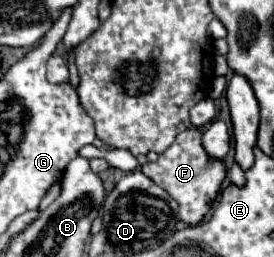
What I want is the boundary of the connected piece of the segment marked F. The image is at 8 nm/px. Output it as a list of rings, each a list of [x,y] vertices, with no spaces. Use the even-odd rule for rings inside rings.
[[[192,126],[192,128],[184,130],[182,134],[178,134],[174,144],[168,150],[164,150],[156,162],[146,162],[142,166],[142,172],[148,178],[154,178],[154,182],[158,182],[158,186],[162,186],[180,204],[178,216],[186,224],[198,224],[210,212],[212,202],[216,200],[222,180],[224,180],[224,174],[226,174],[226,168],[220,162],[220,178],[210,178],[212,160],[202,150],[200,138],[202,138],[202,132]]]

